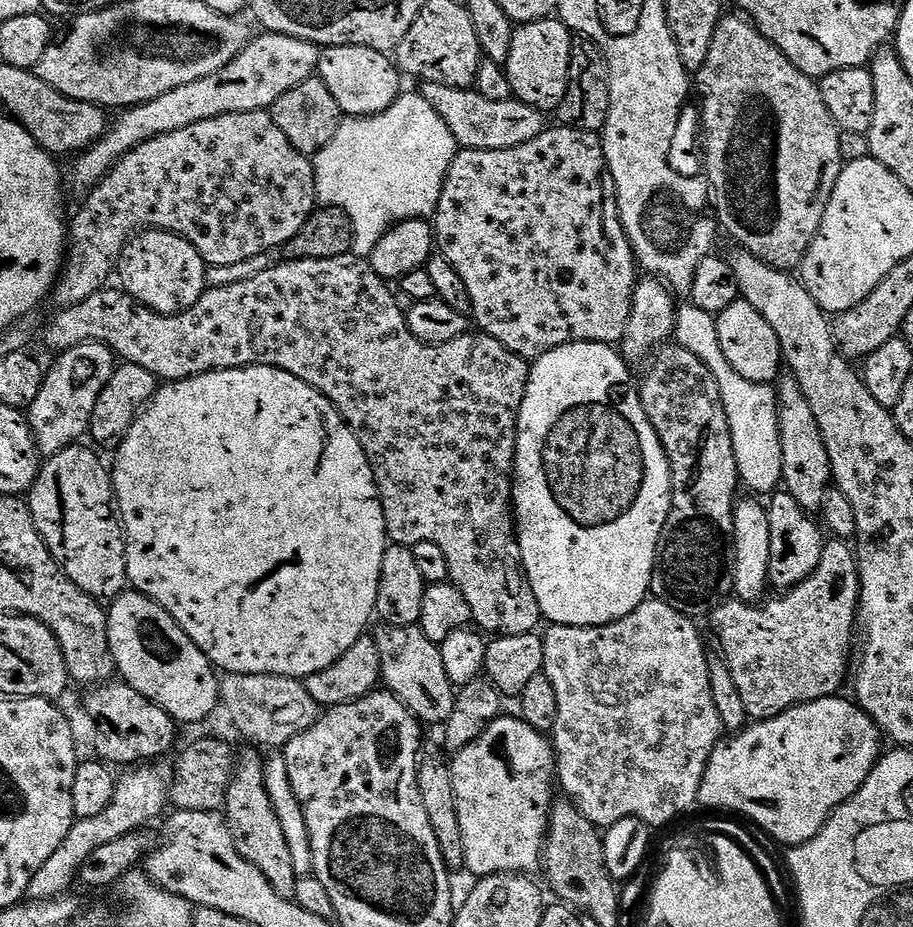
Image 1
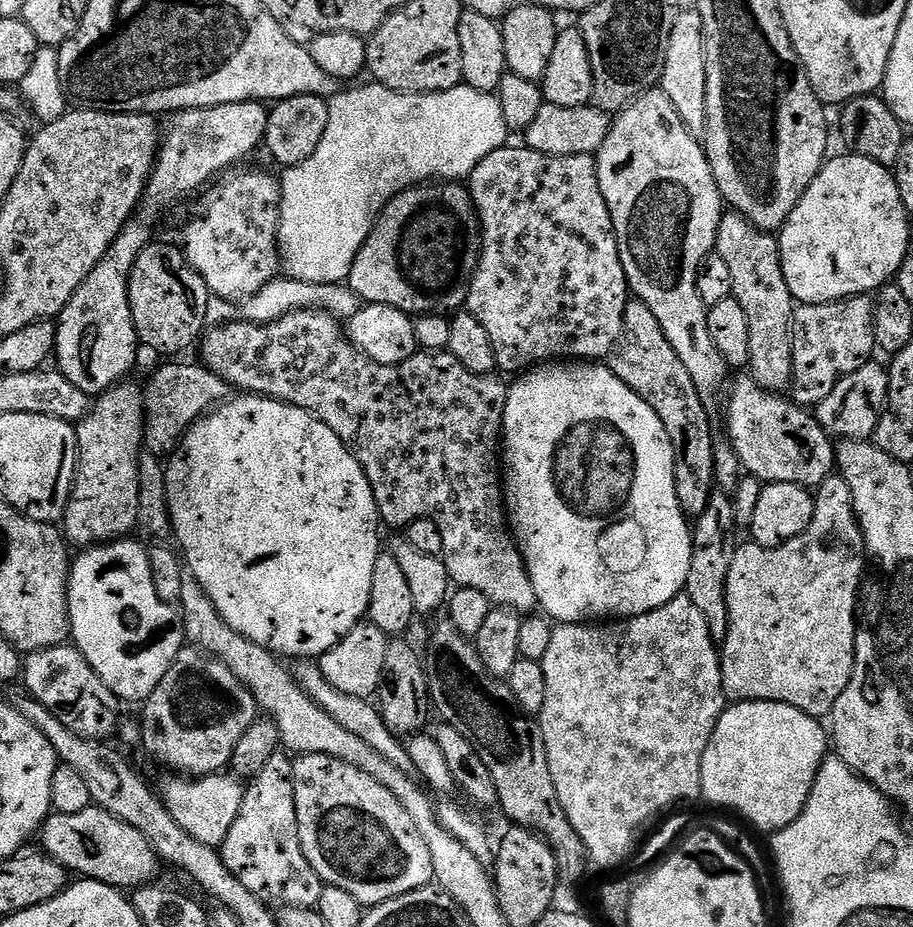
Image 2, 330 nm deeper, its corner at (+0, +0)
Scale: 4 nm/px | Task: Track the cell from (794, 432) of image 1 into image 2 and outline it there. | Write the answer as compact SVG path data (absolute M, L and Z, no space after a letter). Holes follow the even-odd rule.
M729 211L720 219L720 229L716 235L714 251L730 266L732 279L732 296L746 310L750 322L750 375L768 392L784 394L792 387L794 373L792 370L792 313L794 301L792 291L786 286L780 261L780 241L771 231L752 224L741 212Z

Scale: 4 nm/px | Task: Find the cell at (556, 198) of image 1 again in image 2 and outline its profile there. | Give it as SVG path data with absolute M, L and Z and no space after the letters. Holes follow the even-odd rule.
M527 146L512 147L499 148L494 150L494 154L482 158L482 162L478 162L470 177L472 200L476 203L476 214L480 217L482 243L480 264L476 267L476 273L468 286L467 311L471 312L474 318L478 318L482 326L486 326L486 334L490 334L490 346L494 350L497 369L505 368L508 372L519 373L541 362L560 362L565 358L575 358L580 362L599 361L611 353L616 347L617 340L620 339L620 331L624 325L624 308L630 303L630 289L618 250L614 222L610 218L606 198L602 198L602 186L598 182L595 155L547 156Z

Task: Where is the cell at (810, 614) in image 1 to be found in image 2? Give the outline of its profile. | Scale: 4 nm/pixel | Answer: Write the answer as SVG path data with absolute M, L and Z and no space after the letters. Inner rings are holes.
M839 474L827 476L822 487L815 493L814 499L816 501L814 518L808 529L802 534L798 534L798 538L794 538L777 548L763 548L761 544L755 542L741 543L737 547L730 566L728 585L724 595L724 603L728 605L728 633L724 635L722 641L720 669L722 670L724 694L729 701L765 700L766 702L782 702L786 706L794 706L798 710L802 710L808 716L824 718L831 713L832 707L846 690L846 686L856 669L858 597L861 595L862 585L866 580L866 553L864 551L864 535L860 529L860 523L856 520L856 511L852 505L850 486L844 481L843 476Z

